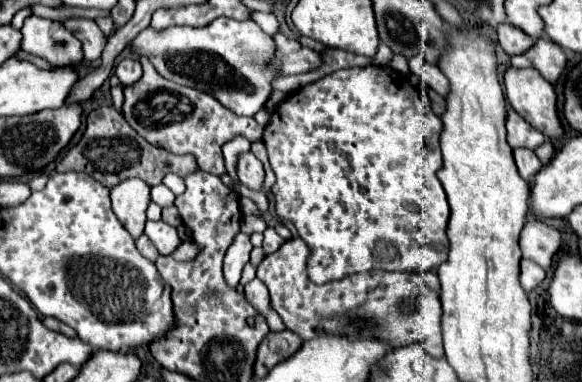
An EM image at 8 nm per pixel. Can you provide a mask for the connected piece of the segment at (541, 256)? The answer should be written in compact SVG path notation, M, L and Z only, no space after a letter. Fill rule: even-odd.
M527 221L521 231L521 251L525 259L539 263L543 269L549 269L553 255L561 247L561 235L555 227L549 227L541 221Z

